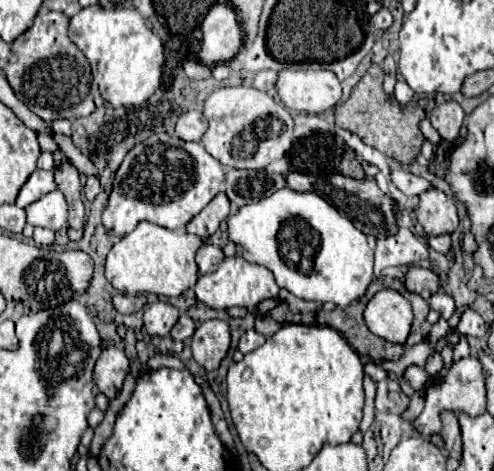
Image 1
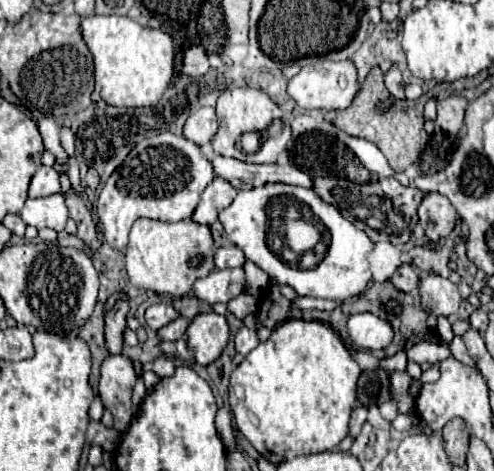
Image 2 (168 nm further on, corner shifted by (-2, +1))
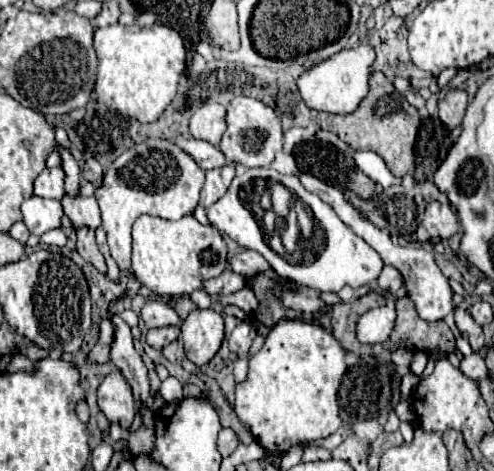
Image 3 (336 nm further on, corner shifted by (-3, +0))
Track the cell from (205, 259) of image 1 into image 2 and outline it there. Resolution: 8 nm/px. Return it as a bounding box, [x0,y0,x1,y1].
[214,247,246,269]

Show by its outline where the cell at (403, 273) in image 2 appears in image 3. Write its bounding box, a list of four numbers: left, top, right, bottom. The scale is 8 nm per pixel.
[379,266,403,294]

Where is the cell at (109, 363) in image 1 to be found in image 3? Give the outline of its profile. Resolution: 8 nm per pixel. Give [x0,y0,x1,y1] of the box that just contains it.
[97,370,135,428]

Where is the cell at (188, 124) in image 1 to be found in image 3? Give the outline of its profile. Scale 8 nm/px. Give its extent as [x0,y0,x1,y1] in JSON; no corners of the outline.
[189,102,225,146]

